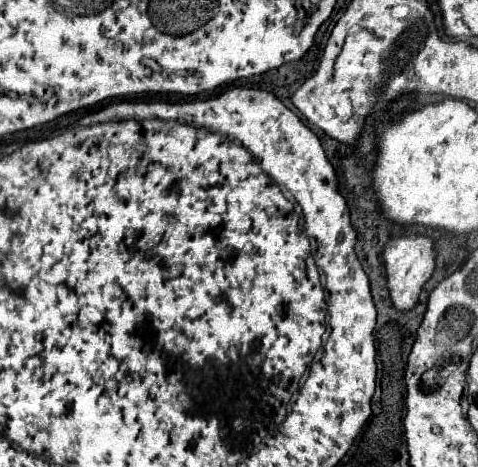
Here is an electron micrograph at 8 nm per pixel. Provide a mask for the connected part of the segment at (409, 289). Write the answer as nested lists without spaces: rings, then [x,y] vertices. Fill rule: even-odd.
[[[399,236],[391,238],[383,250],[383,260],[387,268],[387,286],[391,300],[397,310],[411,310],[417,304],[417,296],[423,284],[429,280],[435,268],[435,250],[433,242],[427,236]]]

